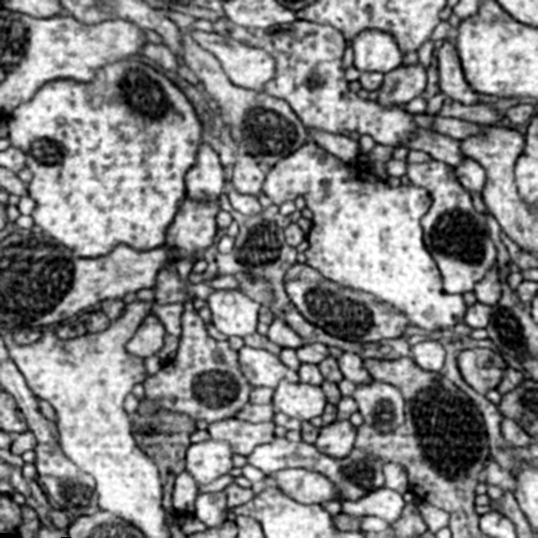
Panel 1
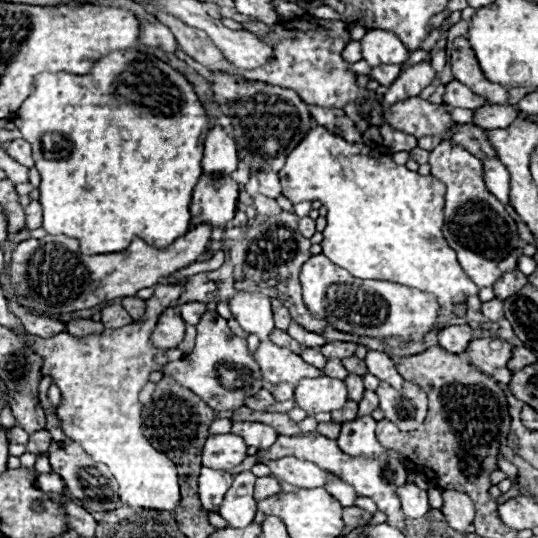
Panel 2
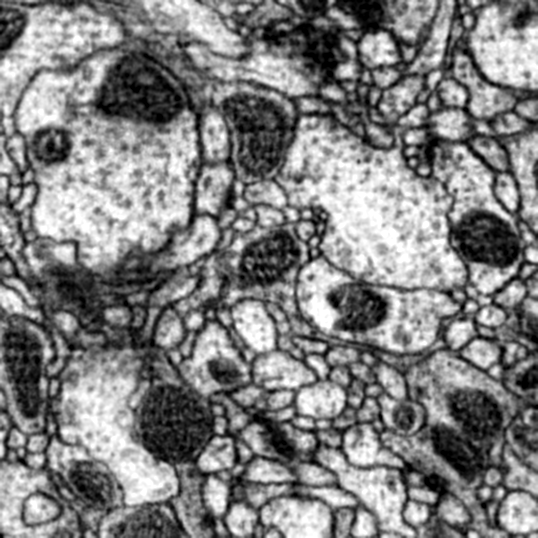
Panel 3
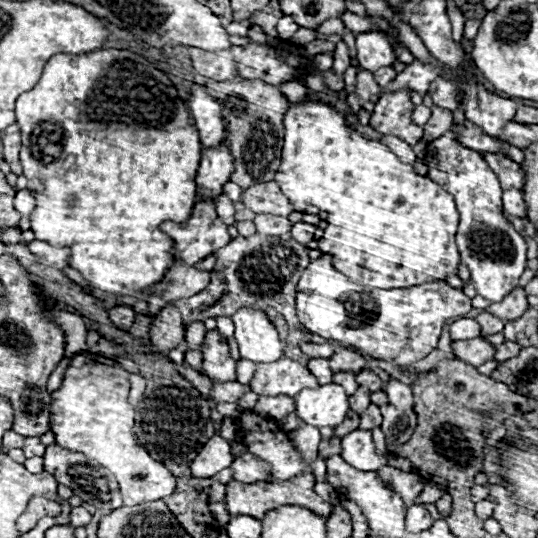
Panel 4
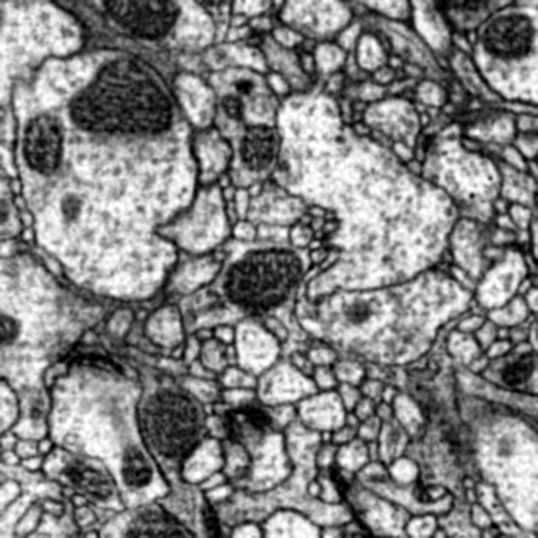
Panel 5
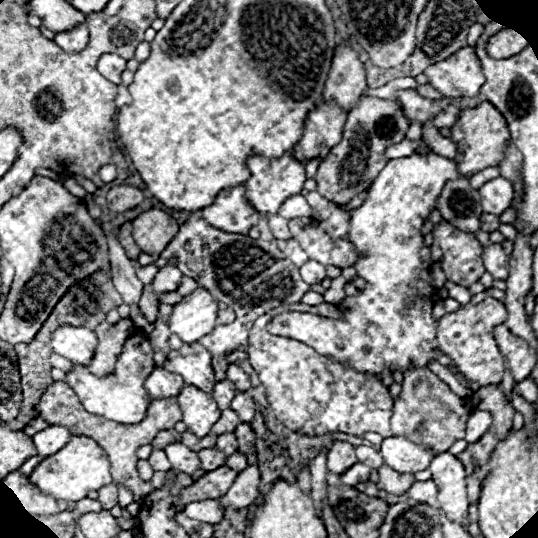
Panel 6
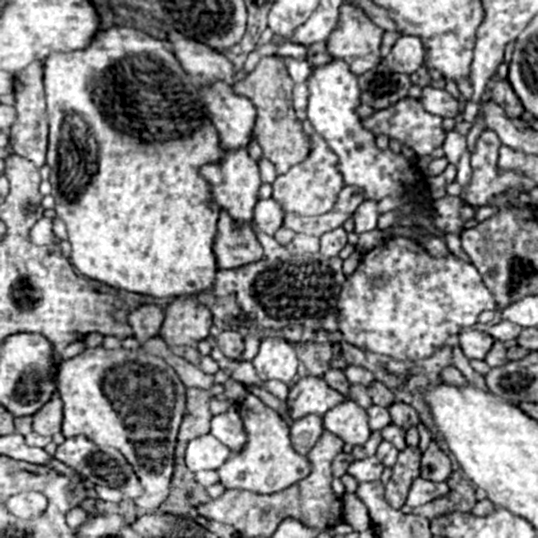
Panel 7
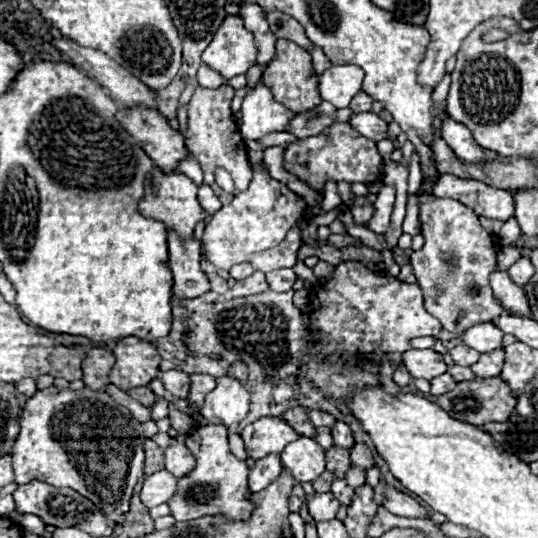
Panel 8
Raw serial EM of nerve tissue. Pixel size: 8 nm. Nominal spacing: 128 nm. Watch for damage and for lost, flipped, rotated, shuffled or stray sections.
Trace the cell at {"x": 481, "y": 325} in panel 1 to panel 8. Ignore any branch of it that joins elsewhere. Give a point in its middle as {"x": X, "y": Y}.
{"x": 445, "y": 384}

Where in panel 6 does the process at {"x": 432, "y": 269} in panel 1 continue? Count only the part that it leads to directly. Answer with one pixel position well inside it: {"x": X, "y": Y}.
{"x": 392, "y": 330}

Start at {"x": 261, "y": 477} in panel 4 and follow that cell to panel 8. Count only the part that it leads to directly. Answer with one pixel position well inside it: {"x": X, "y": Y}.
{"x": 178, "y": 460}

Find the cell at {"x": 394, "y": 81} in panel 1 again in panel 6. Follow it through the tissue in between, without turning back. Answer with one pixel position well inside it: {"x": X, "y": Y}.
{"x": 461, "y": 253}

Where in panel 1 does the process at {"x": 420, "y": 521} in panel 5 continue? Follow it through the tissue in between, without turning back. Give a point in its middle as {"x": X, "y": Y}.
{"x": 388, "y": 504}

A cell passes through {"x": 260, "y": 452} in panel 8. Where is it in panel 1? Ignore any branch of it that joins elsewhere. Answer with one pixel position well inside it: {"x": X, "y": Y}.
{"x": 264, "y": 369}

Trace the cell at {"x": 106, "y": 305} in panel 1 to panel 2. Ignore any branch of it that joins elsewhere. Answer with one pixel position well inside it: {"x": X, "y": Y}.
{"x": 136, "y": 308}

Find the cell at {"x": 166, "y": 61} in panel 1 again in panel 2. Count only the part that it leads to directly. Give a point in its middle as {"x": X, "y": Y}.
{"x": 153, "y": 34}

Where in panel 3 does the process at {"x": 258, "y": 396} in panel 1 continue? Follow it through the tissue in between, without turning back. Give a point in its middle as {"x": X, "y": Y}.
{"x": 277, "y": 400}

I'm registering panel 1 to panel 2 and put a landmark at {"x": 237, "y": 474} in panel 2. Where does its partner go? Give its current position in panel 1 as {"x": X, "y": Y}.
{"x": 215, "y": 484}

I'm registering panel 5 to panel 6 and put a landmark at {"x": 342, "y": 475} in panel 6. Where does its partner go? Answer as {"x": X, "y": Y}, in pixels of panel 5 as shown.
{"x": 470, "y": 355}

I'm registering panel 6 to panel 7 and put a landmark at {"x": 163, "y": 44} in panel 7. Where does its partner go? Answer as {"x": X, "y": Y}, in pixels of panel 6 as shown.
{"x": 329, "y": 15}

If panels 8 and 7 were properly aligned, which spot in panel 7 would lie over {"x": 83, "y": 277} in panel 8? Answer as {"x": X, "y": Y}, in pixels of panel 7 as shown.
{"x": 134, "y": 237}

